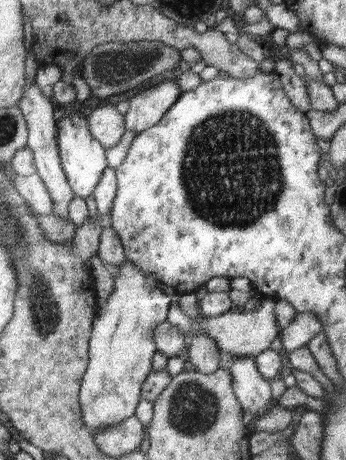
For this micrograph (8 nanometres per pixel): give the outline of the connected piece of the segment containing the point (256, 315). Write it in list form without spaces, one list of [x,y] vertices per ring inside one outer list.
[[[264,297],[256,309],[246,311],[244,309],[233,309],[220,315],[219,317],[206,317],[195,321],[188,316],[178,302],[171,304],[169,317],[172,324],[179,326],[180,330],[188,339],[188,349],[192,343],[192,336],[195,334],[209,334],[216,339],[221,350],[228,352],[231,356],[250,356],[257,357],[272,346],[276,336],[282,333],[276,314],[277,299]]]

